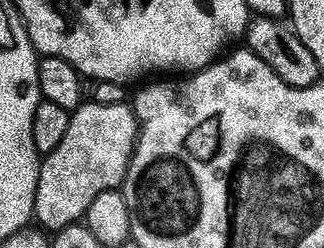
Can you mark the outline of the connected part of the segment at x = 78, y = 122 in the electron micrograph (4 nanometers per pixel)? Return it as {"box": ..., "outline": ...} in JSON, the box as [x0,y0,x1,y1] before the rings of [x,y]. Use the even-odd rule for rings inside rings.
{"box":[33,100,139,232],"outline":[[[87,100],[70,111],[70,116],[69,129],[61,144],[53,152],[42,155],[39,163],[33,218],[47,232],[58,232],[78,223],[86,215],[89,204],[93,204],[97,192],[122,187],[139,132],[135,111],[127,102],[97,104]]]}

